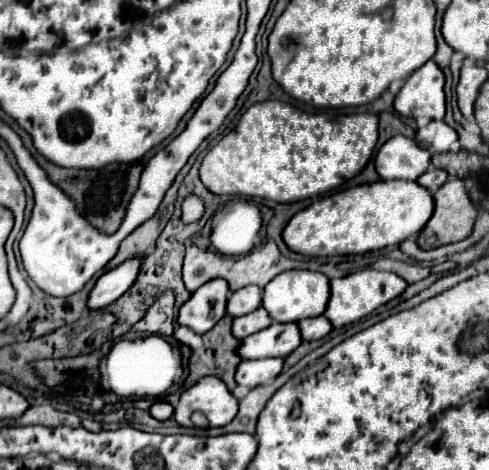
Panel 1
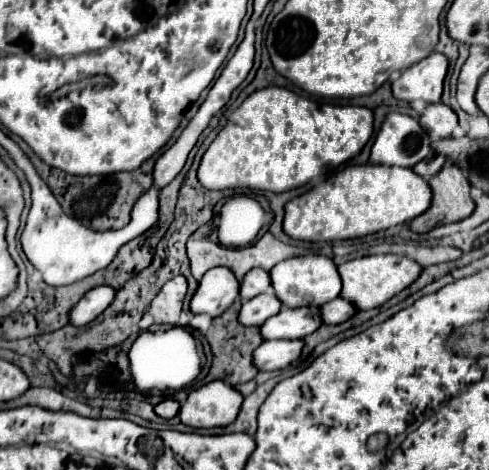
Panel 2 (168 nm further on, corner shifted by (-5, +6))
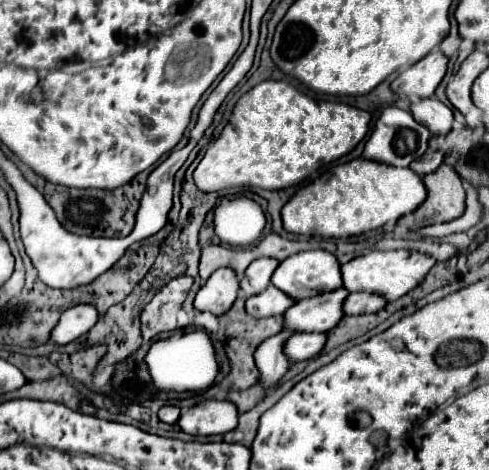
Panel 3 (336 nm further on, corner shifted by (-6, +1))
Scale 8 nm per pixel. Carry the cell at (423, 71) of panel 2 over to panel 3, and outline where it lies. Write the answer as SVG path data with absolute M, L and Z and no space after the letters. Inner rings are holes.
M430 51L412 67L404 69L392 83L394 93L402 95L418 95L418 97L432 97L434 89L442 81L446 73L446 55L442 51Z

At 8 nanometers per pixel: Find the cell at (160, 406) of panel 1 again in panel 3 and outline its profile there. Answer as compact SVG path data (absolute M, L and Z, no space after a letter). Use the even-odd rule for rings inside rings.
M162 407L160 411L158 411L158 417L160 417L160 421L162 423L176 423L178 421L178 417L180 417L180 409L178 407Z

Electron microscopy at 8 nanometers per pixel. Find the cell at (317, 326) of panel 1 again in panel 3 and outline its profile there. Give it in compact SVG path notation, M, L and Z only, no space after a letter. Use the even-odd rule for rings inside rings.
M366 291L350 293L344 301L344 313L346 315L362 315L362 313L376 313L386 305L386 297L372 295Z

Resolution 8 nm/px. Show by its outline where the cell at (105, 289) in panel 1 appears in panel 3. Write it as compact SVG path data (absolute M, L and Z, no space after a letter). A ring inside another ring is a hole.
M78 305L70 307L62 313L58 325L50 333L50 341L54 345L66 345L76 341L80 335L88 333L92 325L98 321L98 313L90 305Z

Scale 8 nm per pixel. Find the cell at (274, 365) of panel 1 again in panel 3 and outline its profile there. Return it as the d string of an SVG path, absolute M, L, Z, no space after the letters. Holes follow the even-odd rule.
M294 333L286 341L286 355L292 361L306 361L316 357L326 345L326 333Z

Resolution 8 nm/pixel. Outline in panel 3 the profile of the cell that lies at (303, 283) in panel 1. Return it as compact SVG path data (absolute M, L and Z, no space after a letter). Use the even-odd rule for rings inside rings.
M322 249L300 251L284 259L272 273L272 283L292 299L308 299L342 287L338 259Z

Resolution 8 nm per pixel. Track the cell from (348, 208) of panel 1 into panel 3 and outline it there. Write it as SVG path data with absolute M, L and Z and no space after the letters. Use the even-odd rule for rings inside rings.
M360 157L334 165L326 177L300 187L282 207L282 221L286 231L298 235L350 237L412 213L424 199L426 187L412 169L400 169Z

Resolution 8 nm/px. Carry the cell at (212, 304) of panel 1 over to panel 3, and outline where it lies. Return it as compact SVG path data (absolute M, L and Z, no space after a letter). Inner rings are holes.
M228 267L218 269L198 291L194 307L198 311L210 311L214 315L222 315L232 307L236 293L238 293L238 277L234 275L234 271L230 271Z

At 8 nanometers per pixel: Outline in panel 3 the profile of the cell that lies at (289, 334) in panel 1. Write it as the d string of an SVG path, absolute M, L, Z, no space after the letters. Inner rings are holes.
M334 289L328 293L314 295L310 299L296 301L284 315L284 327L294 327L296 331L330 331L344 315L342 303L348 297L346 289Z

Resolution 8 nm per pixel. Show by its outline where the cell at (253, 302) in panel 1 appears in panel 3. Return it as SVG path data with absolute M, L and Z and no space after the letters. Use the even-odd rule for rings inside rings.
M260 257L254 263L250 263L250 267L246 269L244 279L240 281L240 287L246 295L254 295L264 291L270 285L270 277L274 273L274 269L278 267L278 259L270 259L270 257Z

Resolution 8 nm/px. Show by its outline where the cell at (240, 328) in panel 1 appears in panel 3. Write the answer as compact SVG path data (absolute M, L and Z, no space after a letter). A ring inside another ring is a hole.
M270 283L262 293L248 297L246 311L248 311L248 315L262 319L262 317L282 315L292 305L294 305L294 299Z

